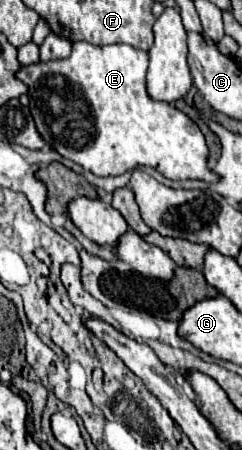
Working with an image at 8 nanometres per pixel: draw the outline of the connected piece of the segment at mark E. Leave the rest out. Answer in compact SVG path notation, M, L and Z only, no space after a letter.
M74 42L68 58L22 66L18 78L28 86L30 110L40 136L64 158L74 160L84 170L96 176L120 176L136 166L150 166L170 180L196 178L218 182L220 176L208 168L208 146L196 122L192 122L174 104L158 102L148 96L146 66L148 54L128 44L94 46L88 42Z

